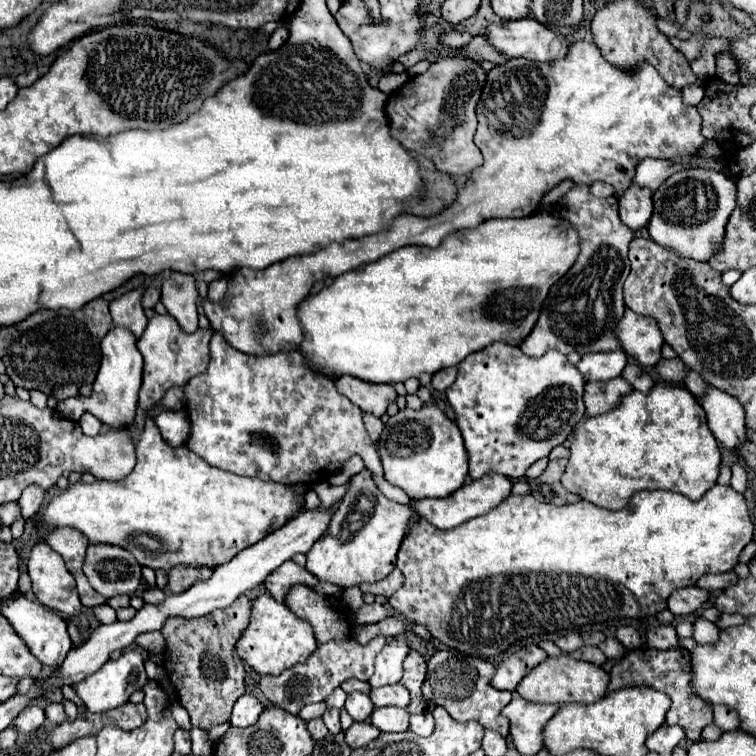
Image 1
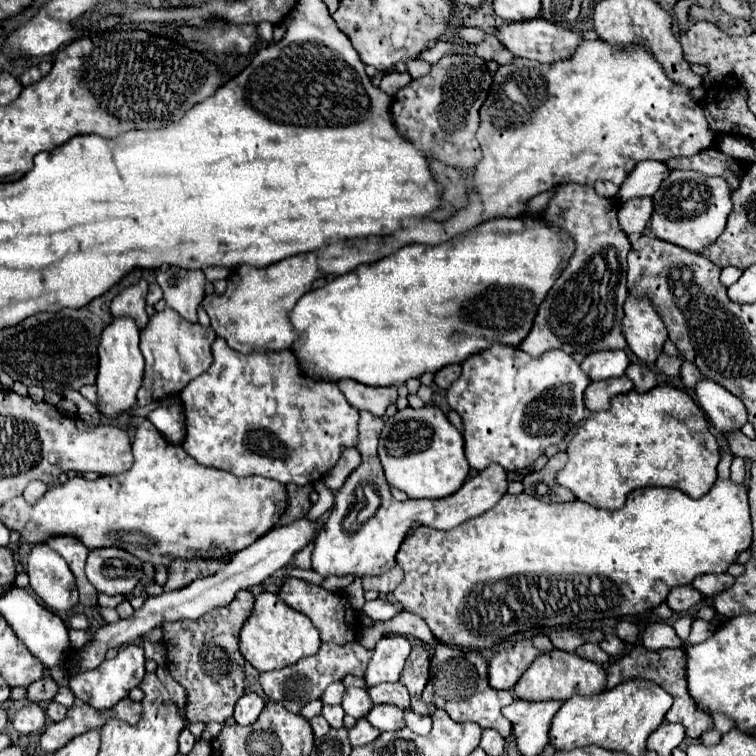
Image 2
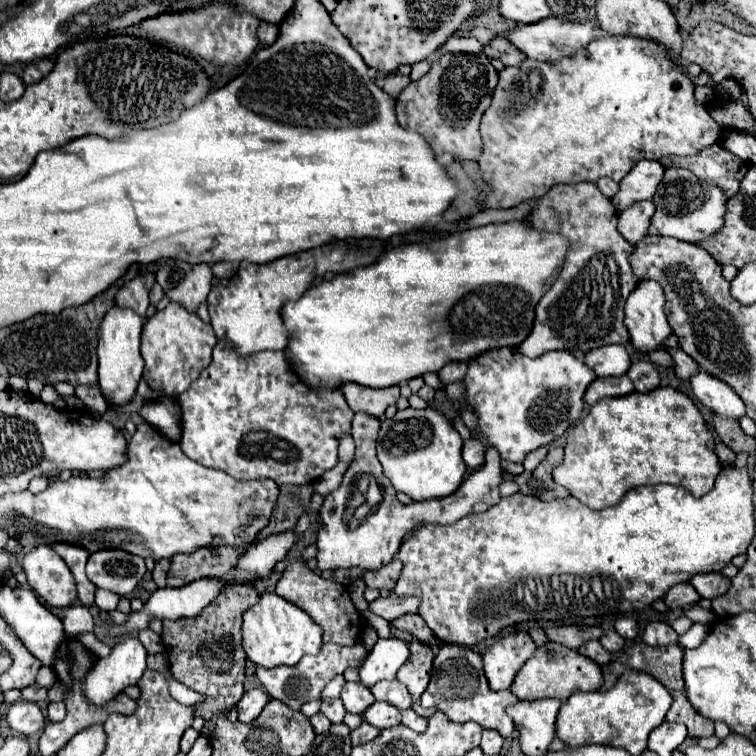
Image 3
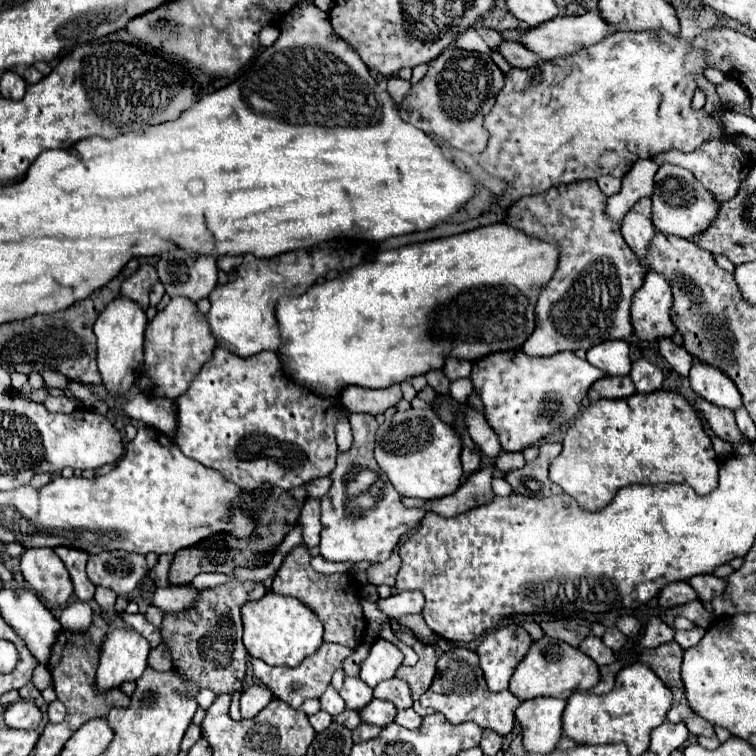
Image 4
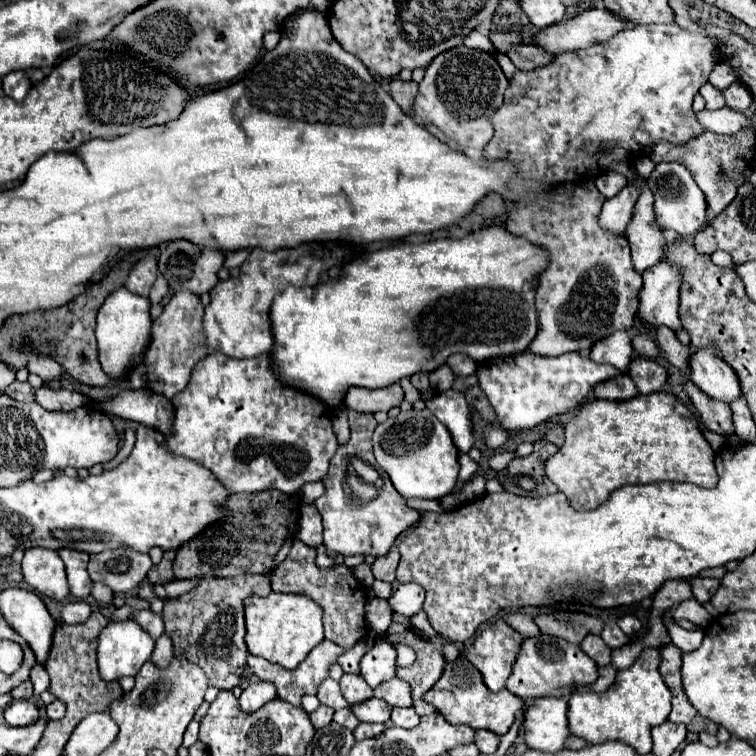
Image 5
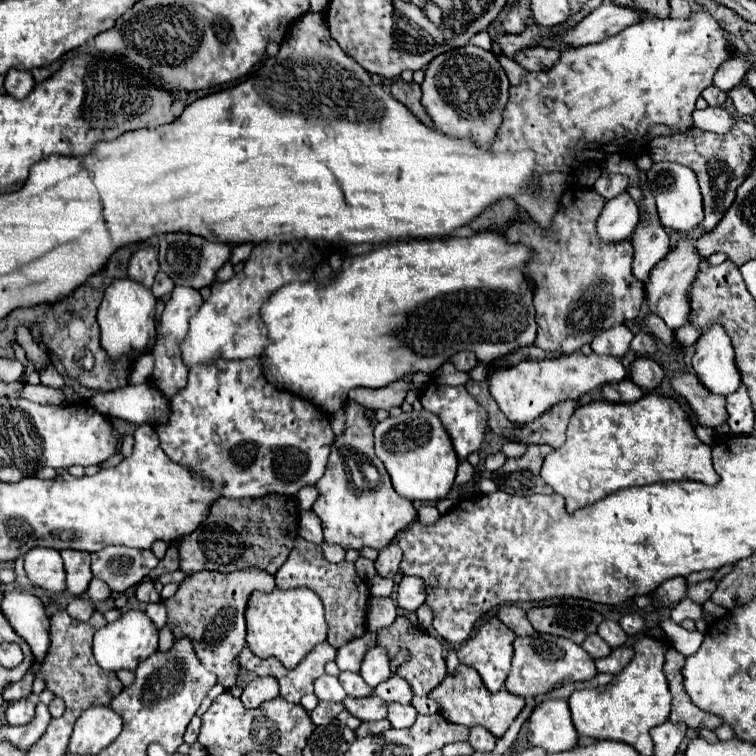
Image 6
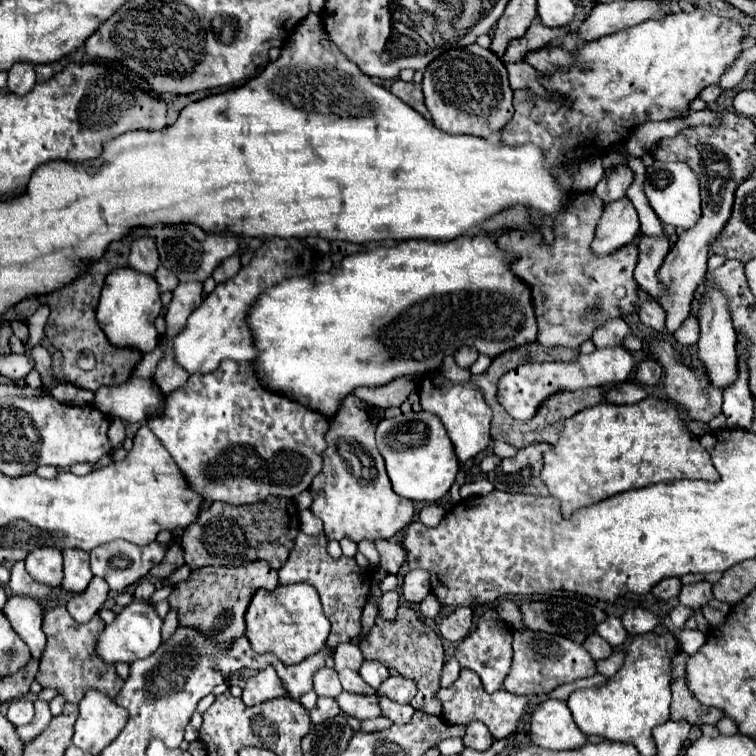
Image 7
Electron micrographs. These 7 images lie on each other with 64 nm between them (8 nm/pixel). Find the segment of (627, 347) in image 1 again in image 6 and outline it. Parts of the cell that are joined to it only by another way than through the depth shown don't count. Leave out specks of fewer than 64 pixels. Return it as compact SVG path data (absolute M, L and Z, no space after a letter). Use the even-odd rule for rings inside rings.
M684 238L676 246L676 250L672 250L664 260L660 260L660 264L656 264L652 268L652 272L648 274L648 282L644 286L648 308L650 308L650 312L656 312L666 322L666 326L672 330L676 330L688 322L688 312L690 312L688 288L690 288L692 280L696 278L698 264L700 264L700 254L696 252L696 240Z

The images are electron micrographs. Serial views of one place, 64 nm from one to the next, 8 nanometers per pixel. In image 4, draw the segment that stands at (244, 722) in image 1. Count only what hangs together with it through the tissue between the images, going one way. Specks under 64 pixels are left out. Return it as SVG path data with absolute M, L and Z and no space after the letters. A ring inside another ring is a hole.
M250 686L240 696L242 718L254 718L270 700L272 700L272 692L268 688L264 688L264 686Z

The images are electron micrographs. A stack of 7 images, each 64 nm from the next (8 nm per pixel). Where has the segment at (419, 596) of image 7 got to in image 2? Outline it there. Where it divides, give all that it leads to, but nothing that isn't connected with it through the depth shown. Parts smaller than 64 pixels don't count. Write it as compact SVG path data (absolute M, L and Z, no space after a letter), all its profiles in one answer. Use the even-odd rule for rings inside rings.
M372 600L372 602L366 602L364 608L362 608L362 614L368 616L370 620L388 620L392 616L396 616L402 608L394 602L388 602L388 600Z

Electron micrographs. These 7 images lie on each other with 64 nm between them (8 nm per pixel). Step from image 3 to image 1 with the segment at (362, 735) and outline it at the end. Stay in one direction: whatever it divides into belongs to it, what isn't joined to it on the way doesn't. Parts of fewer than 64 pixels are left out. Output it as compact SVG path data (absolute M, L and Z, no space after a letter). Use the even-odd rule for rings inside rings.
M354 722L346 732L344 732L344 738L346 738L346 744L356 750L356 748L362 748L364 744L370 744L372 740L376 740L380 734L378 728L374 728L370 722Z

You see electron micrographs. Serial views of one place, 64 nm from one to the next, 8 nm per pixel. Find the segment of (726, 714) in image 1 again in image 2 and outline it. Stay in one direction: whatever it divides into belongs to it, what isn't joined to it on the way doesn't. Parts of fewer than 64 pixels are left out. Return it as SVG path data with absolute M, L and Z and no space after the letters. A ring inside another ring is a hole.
M714 712L714 714L712 714L712 718L714 718L714 728L716 728L716 730L720 730L722 734L730 732L730 730L736 726L736 724L734 724L734 720L732 720L732 718L728 718L728 716L724 716L724 714Z

